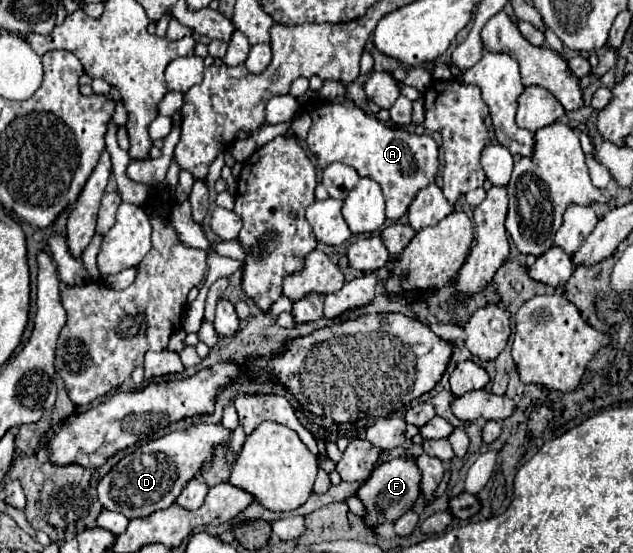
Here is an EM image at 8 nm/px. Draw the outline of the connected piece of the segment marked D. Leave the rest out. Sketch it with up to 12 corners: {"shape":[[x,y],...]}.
{"shape":[[222,424],[172,432],[98,484],[106,510],[144,518],[228,446]]}

